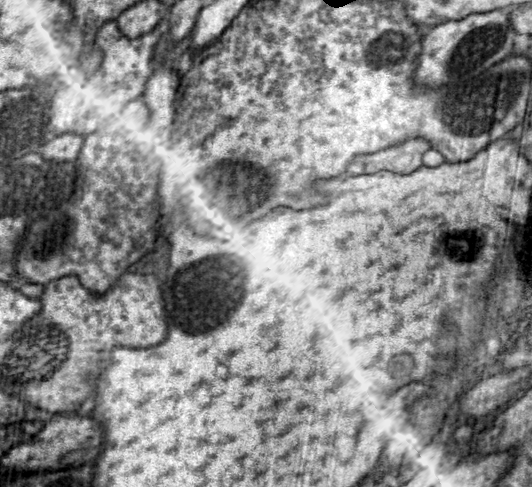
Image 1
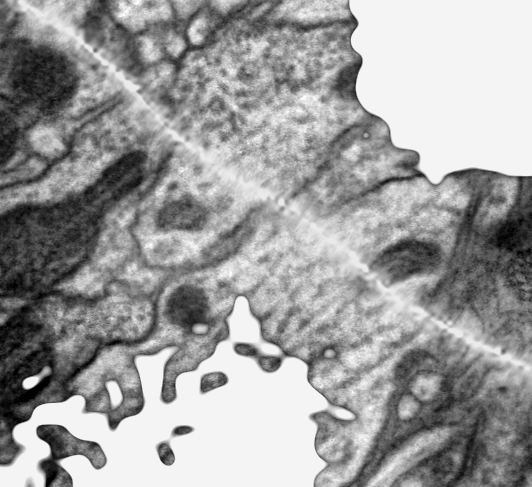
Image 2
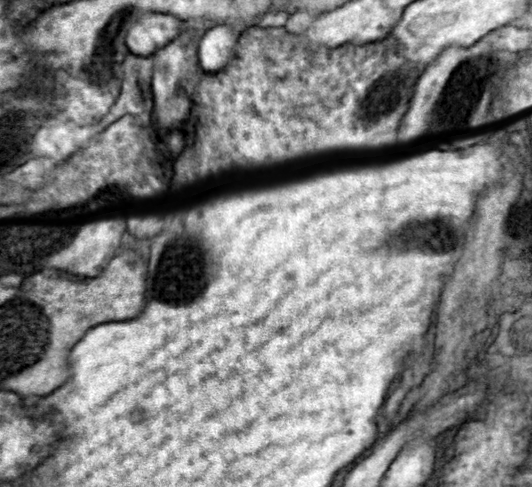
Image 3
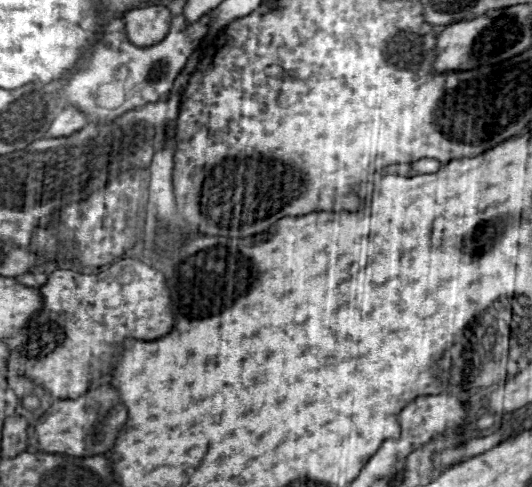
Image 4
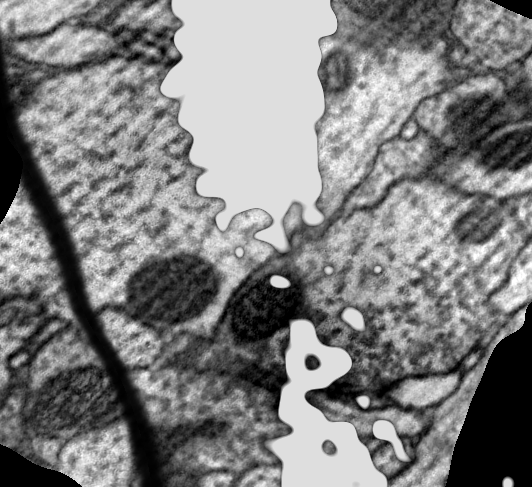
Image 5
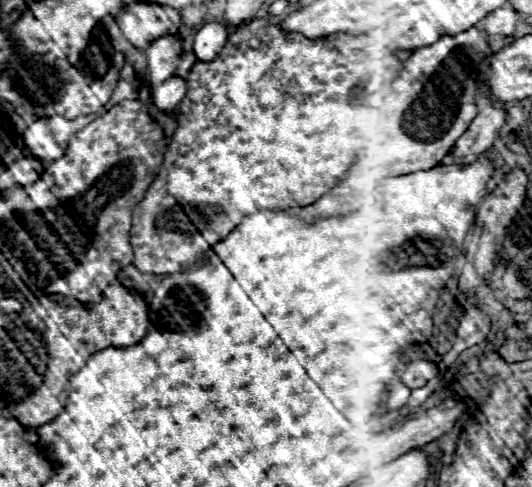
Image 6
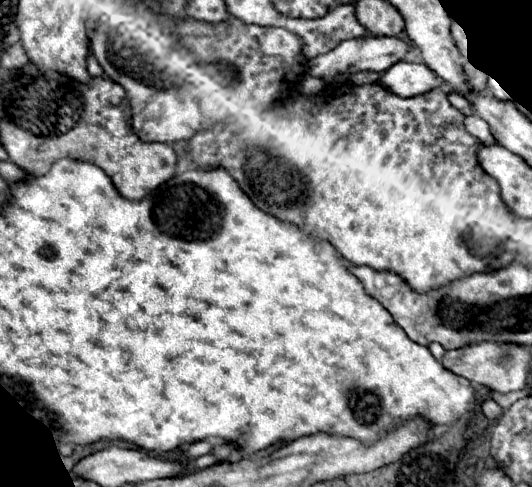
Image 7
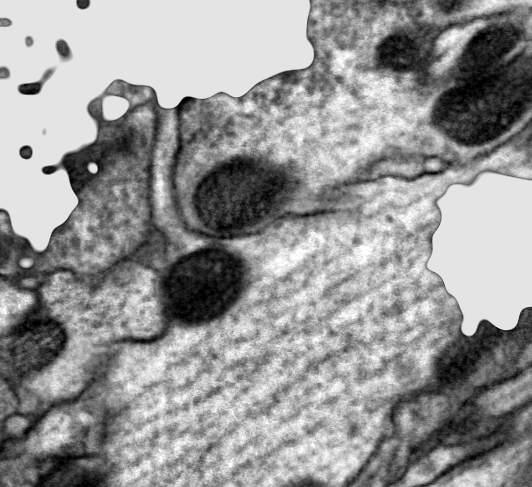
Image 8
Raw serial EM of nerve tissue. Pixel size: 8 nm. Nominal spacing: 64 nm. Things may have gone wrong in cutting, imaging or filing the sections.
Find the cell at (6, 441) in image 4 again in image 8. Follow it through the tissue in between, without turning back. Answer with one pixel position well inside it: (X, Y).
(16, 426)

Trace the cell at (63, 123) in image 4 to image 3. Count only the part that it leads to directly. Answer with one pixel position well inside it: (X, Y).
(34, 175)

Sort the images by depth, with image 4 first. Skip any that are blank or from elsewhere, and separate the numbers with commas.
4, 8, 1, 5, 7, 3, 6, 2

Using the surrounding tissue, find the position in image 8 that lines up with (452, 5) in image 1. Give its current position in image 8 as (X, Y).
(457, 11)

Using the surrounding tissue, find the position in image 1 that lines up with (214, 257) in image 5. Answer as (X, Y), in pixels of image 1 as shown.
(249, 276)

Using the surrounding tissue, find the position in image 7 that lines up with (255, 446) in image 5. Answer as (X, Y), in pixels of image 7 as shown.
(254, 46)

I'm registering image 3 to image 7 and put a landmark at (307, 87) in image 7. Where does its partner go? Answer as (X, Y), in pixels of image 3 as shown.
(172, 148)

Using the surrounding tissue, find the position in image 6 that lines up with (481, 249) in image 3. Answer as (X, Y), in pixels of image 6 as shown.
(484, 261)

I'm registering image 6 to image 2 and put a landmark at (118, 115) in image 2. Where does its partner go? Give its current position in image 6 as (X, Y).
(112, 120)

